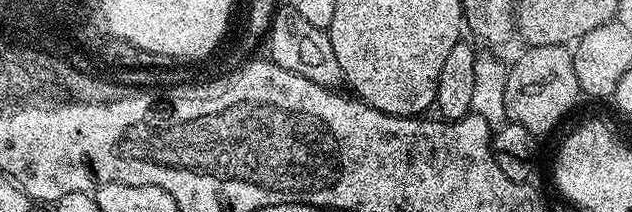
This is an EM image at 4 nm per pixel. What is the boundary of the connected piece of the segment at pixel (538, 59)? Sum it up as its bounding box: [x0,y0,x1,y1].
[504,45,580,136]

